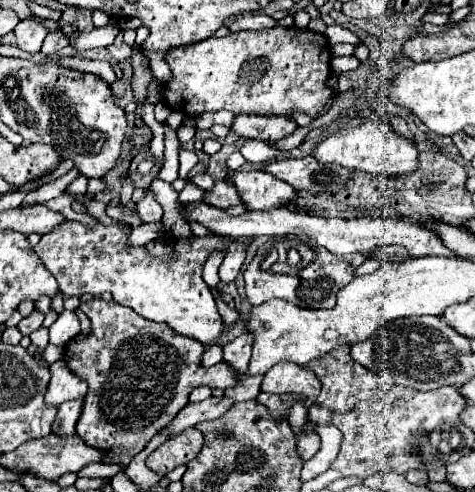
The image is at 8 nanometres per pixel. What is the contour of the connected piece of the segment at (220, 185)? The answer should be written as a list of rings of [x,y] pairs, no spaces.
[[[217,181],[211,191],[205,191],[203,201],[207,201],[207,205],[215,205],[217,209],[227,209],[231,205],[239,205],[239,195],[235,193],[233,185]]]

